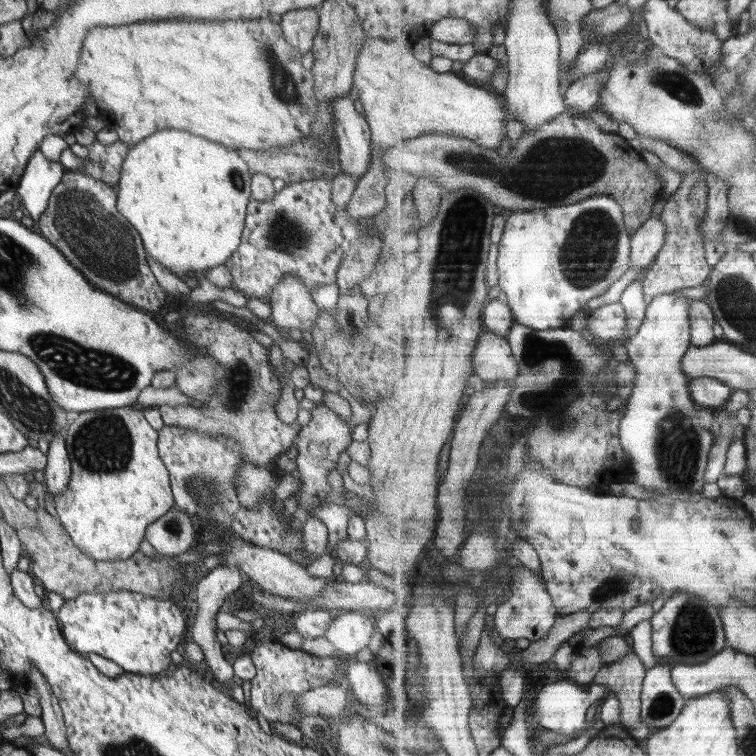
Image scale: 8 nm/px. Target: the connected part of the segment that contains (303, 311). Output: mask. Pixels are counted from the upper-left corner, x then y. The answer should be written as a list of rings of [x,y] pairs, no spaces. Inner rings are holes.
[[[284,275],[270,297],[268,302],[271,305],[272,322],[282,332],[288,332],[289,330],[310,331],[316,324],[320,309],[316,306],[315,300],[311,296],[311,290],[296,275]]]

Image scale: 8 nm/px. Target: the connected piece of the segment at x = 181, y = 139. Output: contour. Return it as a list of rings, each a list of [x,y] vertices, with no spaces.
[[[162,129],[129,147],[129,151],[121,166],[120,178],[117,184],[116,208],[118,214],[124,216],[124,218],[128,220],[128,223],[132,224],[134,230],[138,231],[139,241],[146,255],[150,254],[154,260],[166,266],[172,274],[176,274],[178,277],[185,275],[187,272],[195,272],[201,276],[206,270],[214,268],[214,266],[220,266],[220,264],[225,264],[239,248],[248,203],[252,199],[251,178],[252,174],[249,171],[247,162],[235,149],[229,149],[227,146],[216,144],[214,141],[208,142],[206,138],[194,136],[194,134],[190,134],[190,132],[180,132],[178,129]]]

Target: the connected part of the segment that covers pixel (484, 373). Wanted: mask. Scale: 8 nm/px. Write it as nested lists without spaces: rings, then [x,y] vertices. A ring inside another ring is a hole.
[[[486,329],[473,355],[475,372],[485,382],[500,379],[514,382],[519,378],[521,367],[512,345],[508,336]]]

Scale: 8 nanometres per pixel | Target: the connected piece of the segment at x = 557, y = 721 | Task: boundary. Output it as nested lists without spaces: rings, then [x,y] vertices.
[[[570,678],[557,681],[555,683],[544,686],[543,690],[538,694],[536,702],[532,712],[532,718],[536,728],[546,728],[546,730],[552,730],[557,733],[563,733],[564,735],[577,734],[578,736],[593,732],[594,737],[602,733],[603,725],[594,723],[588,718],[588,710],[594,706],[594,704],[601,704],[608,697],[608,685],[600,683],[592,683],[589,685],[575,682]]]

